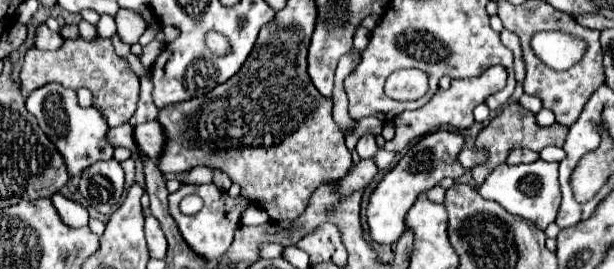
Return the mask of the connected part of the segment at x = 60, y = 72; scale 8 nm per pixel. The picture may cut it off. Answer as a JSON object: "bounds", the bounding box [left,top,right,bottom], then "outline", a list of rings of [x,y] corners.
{"bounds":[20,38,140,126],"outline":[[[84,38],[78,40],[64,40],[64,46],[56,52],[46,52],[38,48],[30,48],[24,66],[20,70],[20,92],[36,90],[36,86],[44,86],[44,82],[60,82],[68,88],[88,88],[94,94],[94,106],[106,116],[108,126],[120,126],[130,120],[130,116],[136,110],[140,82],[138,78],[128,70],[128,64],[116,56],[114,46],[110,40],[98,38],[94,42],[88,42]]]}

